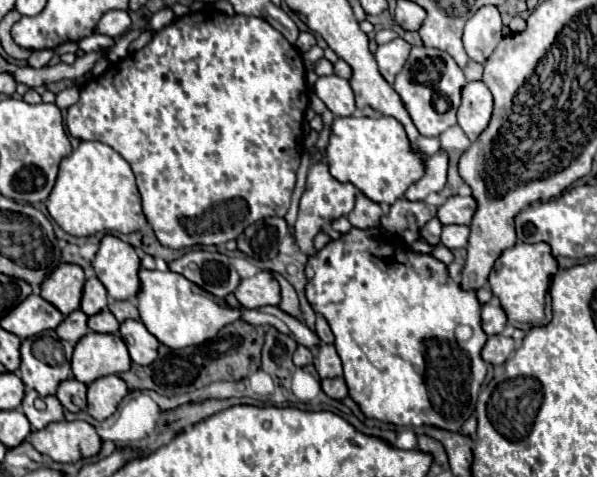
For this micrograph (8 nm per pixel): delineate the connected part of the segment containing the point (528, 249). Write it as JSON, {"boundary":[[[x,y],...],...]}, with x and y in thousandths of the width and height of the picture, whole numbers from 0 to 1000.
{"boundary":[[[863,512],[849,520],[819,579],[822,612],[836,625],[853,675],[883,679],[883,683],[910,683],[913,679],[913,621],[923,595],[923,574],[933,570],[933,549],[923,537],[923,520],[916,512]]]}

